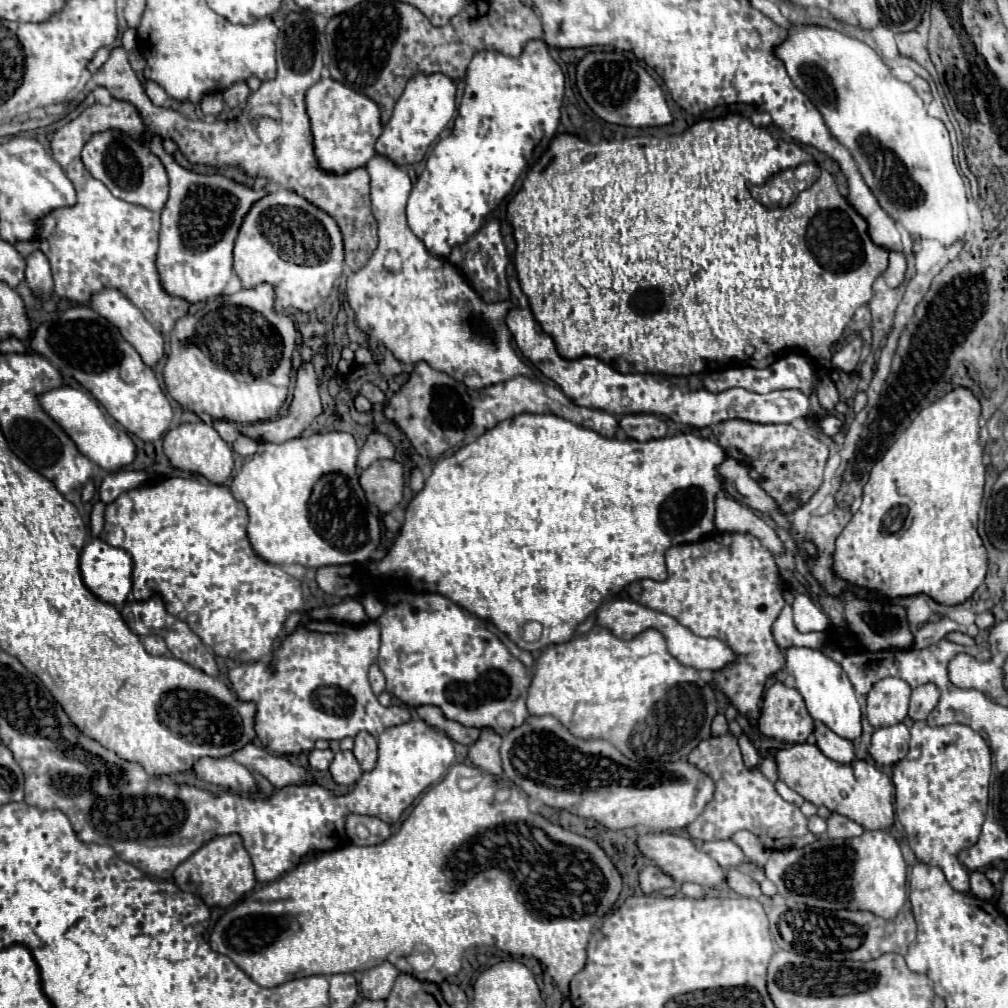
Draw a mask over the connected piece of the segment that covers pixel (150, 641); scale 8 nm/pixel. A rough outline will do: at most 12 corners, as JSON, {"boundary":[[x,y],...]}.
{"boundary":[[144,636],[146,652],[164,656],[168,648],[160,636]]}

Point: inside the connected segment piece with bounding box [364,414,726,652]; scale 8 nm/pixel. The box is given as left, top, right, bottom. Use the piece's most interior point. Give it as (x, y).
(540, 520)

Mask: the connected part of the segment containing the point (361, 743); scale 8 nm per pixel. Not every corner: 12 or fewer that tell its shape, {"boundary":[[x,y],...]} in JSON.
{"boundary":[[368,732],[354,738],[360,768],[370,772],[378,760],[378,742]]}

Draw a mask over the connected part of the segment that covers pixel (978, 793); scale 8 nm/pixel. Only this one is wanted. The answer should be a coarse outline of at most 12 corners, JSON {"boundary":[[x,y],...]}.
{"boundary":[[914,722],[892,770],[916,858],[958,892],[988,810],[992,752],[964,724]]}

